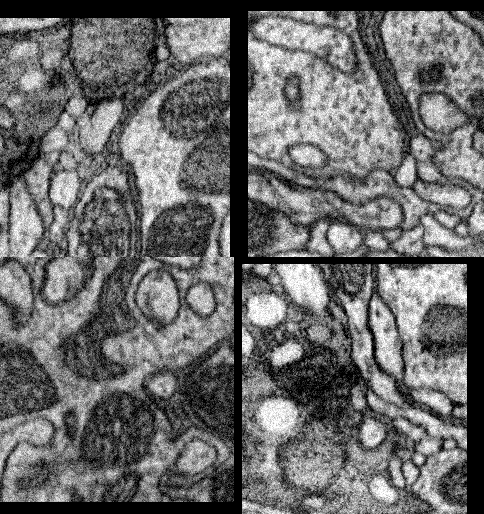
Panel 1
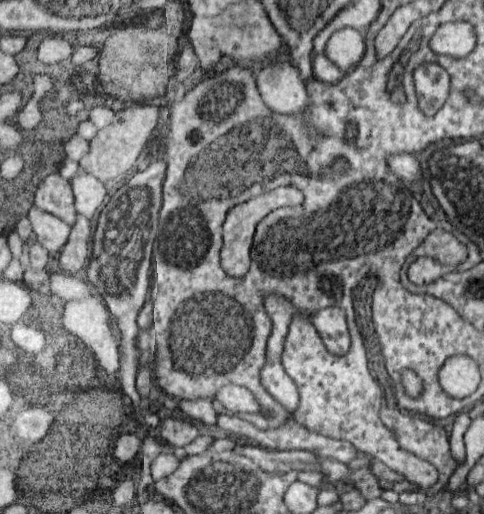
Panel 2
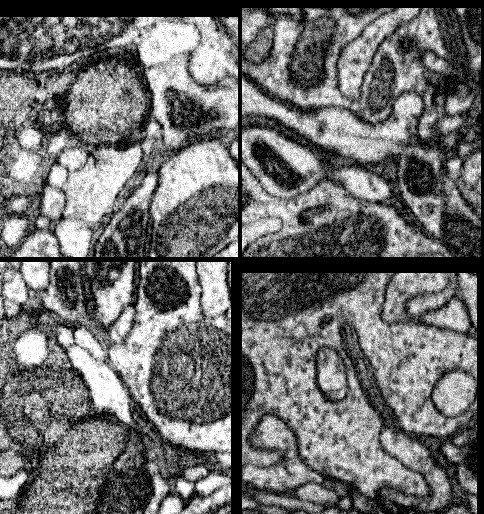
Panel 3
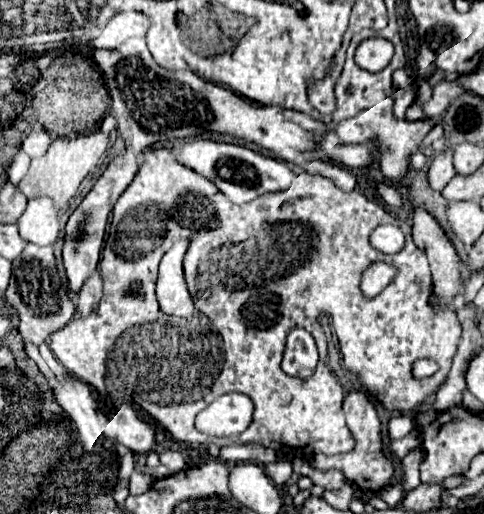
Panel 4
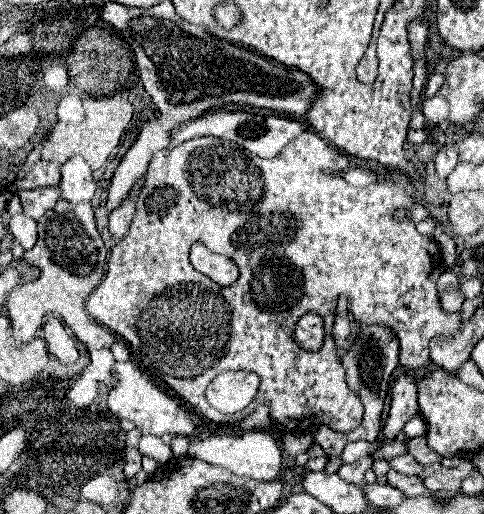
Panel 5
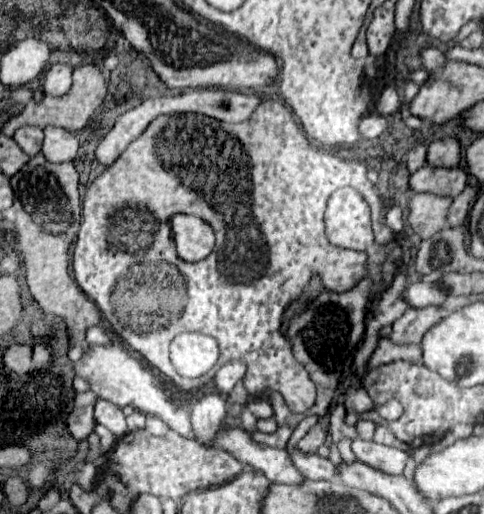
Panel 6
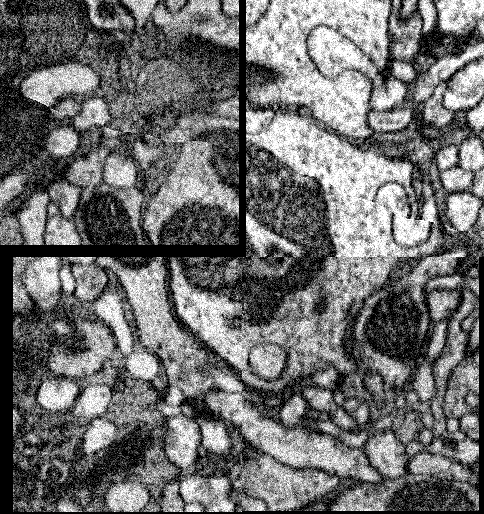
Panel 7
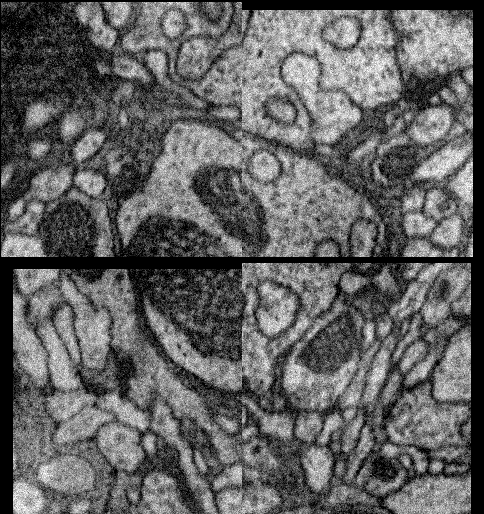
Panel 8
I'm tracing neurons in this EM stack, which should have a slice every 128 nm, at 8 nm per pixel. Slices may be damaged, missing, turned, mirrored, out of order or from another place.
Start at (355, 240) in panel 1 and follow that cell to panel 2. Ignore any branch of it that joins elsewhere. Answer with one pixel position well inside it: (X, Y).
(301, 499)

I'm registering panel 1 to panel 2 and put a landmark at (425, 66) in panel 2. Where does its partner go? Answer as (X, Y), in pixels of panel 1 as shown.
(155, 278)

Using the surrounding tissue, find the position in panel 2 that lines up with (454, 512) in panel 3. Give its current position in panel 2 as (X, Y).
(445, 487)

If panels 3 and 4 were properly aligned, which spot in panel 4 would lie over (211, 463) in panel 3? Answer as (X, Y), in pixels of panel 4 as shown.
(181, 445)

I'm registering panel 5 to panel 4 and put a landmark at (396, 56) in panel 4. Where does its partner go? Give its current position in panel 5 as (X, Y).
(427, 16)

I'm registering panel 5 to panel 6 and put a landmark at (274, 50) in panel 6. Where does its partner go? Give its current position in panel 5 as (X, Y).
(290, 74)

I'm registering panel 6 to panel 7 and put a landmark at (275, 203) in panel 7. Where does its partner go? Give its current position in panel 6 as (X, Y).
(208, 184)

